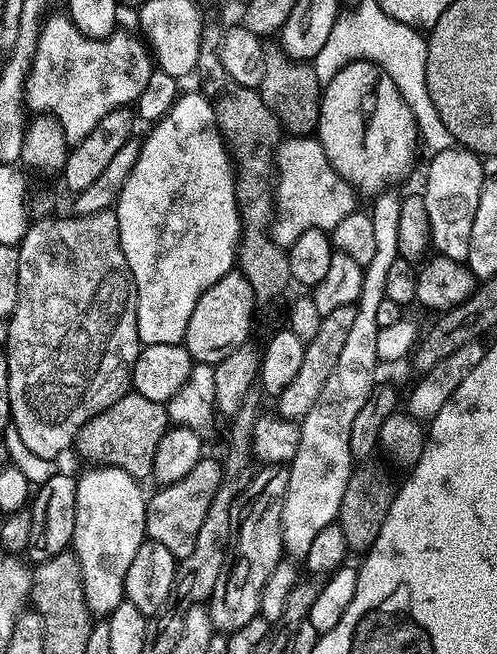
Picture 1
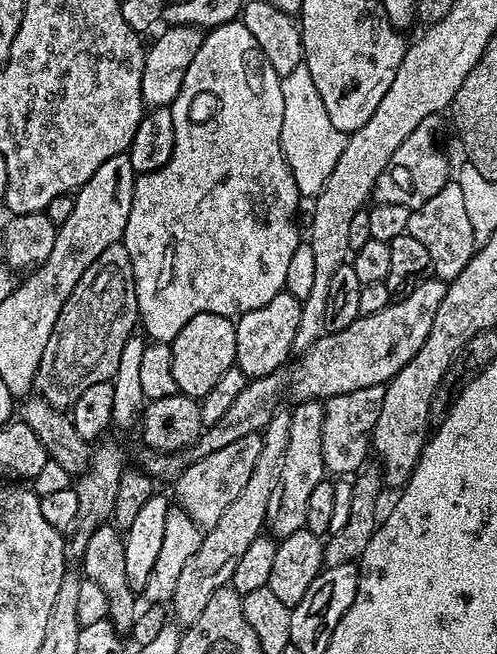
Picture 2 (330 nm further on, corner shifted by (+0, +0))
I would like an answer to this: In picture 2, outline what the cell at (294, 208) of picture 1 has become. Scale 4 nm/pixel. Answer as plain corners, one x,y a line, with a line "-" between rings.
434,115
418,122
414,134
410,134
410,138
406,138
406,142
402,142
402,146
394,150
394,158
390,158
386,170
382,170
382,174
378,174
376,179
371,195
375,203
420,208
430,202
430,198
434,198
434,194
438,194
442,186
450,183
448,160
444,157
443,150
436,145
436,131
440,128
440,119
439,115

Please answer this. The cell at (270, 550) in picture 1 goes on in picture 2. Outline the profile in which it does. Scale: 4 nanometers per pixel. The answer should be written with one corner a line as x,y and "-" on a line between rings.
302,400
295,407
291,409
290,442
286,446
286,458
282,458
282,474
278,478
278,486
274,486
274,494
270,494
270,506
266,506
266,528
276,538
289,536
294,534
294,530
305,528
310,494
318,482
326,479
322,458
324,404
319,400

